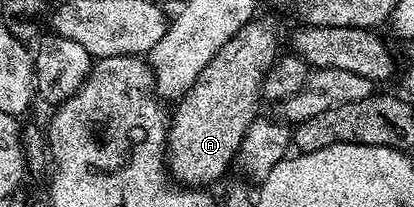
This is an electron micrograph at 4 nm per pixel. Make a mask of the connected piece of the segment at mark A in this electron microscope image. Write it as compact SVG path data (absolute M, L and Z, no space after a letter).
M260 16L253 17L241 30L226 44L215 52L214 58L210 60L206 68L198 75L198 80L194 80L194 84L189 88L187 94L175 103L176 111L173 109L170 114L170 121L168 123L168 149L166 151L166 165L168 173L177 183L187 184L192 188L208 188L211 187L211 182L216 182L228 170L228 165L232 166L237 161L237 154L239 146L242 144L243 137L246 136L247 129L258 115L261 113L260 106L262 107L262 95L260 89L264 83L264 74L271 68L275 62L278 61L280 50L280 30L276 27L276 22L272 18L260 18Z

